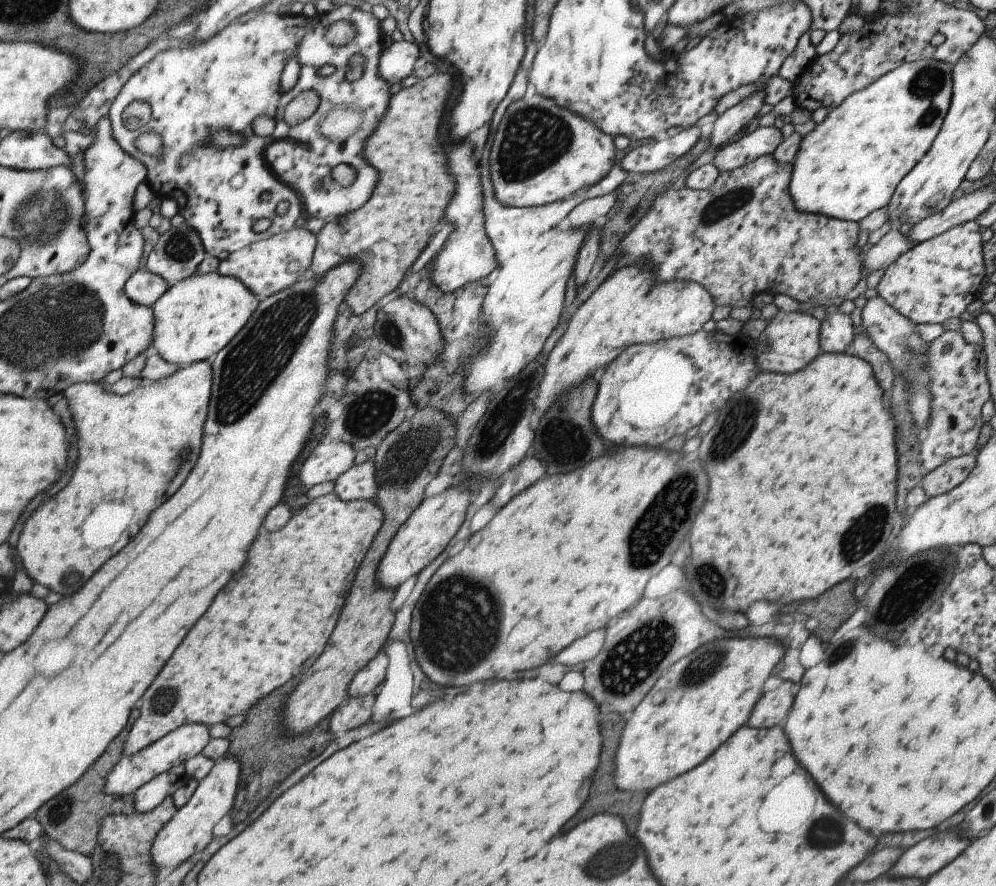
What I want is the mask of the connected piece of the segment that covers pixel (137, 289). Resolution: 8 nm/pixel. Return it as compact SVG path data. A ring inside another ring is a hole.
M138 270L129 277L123 290L135 305L151 308L168 288L168 284L160 276Z

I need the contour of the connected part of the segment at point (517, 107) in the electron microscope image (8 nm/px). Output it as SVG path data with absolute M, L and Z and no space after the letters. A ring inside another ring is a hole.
M534 94L528 100L514 100L504 112L490 150L491 184L496 200L504 206L541 206L569 198L578 190L598 184L616 162L613 138L600 132L590 120L558 107L552 100Z

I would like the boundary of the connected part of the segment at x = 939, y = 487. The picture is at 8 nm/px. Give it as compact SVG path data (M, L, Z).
M977 451L955 457L938 466L934 471L925 472L922 476L922 489L930 497L936 497L952 491L959 486L975 466Z

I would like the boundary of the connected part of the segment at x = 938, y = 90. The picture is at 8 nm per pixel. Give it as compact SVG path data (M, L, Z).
M936 59L905 63L830 110L822 123L802 137L800 150L793 160L788 192L796 210L859 222L889 204L898 184L930 150L942 127L952 101L952 70L952 64Z

